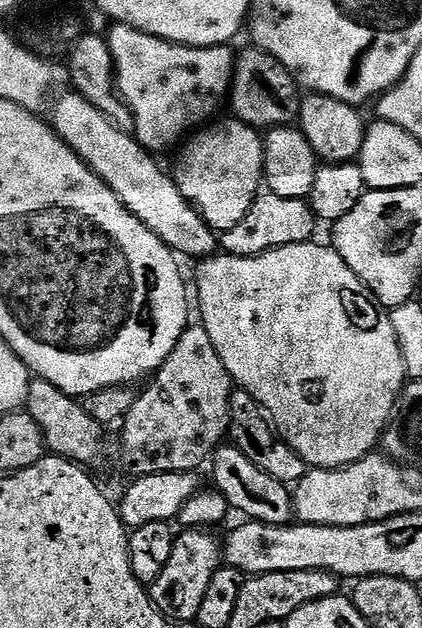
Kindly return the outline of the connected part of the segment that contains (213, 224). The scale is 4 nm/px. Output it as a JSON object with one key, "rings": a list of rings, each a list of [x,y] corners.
{"rings":[[[228,118],[225,124],[215,124],[197,131],[179,149],[181,152],[176,160],[174,179],[178,190],[212,231],[223,234],[246,218],[250,206],[261,191],[264,141],[257,129],[249,128],[235,118]]]}

